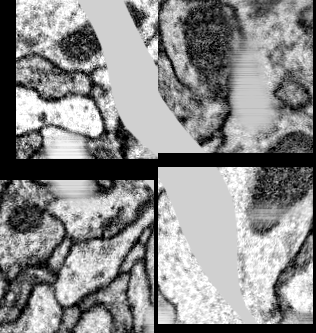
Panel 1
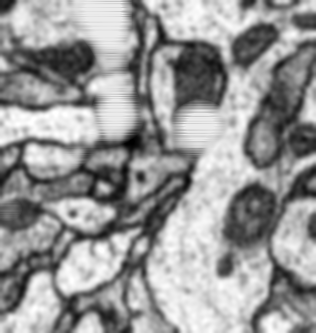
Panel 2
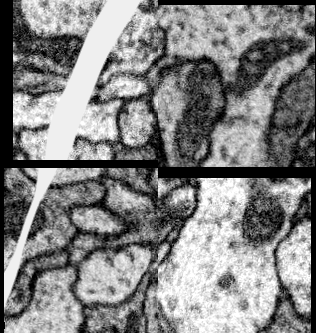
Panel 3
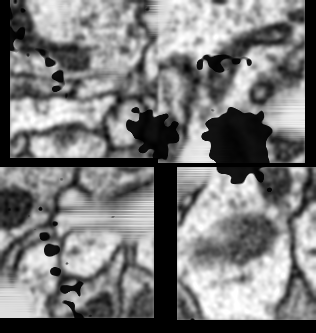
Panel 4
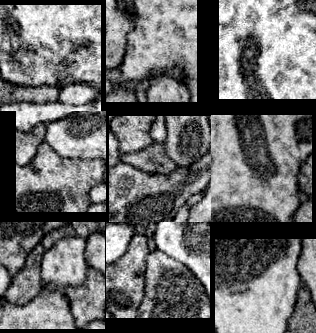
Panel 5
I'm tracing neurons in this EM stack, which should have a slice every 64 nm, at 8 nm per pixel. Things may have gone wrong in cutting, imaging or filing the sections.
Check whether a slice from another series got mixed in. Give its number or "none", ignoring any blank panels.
none

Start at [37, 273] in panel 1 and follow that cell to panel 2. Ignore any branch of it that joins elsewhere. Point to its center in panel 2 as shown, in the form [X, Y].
[9, 287]

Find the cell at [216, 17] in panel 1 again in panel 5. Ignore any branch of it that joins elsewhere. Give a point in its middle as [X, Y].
[189, 133]

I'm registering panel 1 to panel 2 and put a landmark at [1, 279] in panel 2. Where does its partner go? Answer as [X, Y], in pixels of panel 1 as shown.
[4, 290]

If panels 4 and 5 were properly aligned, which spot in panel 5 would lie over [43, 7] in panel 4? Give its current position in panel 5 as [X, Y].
[34, 11]

